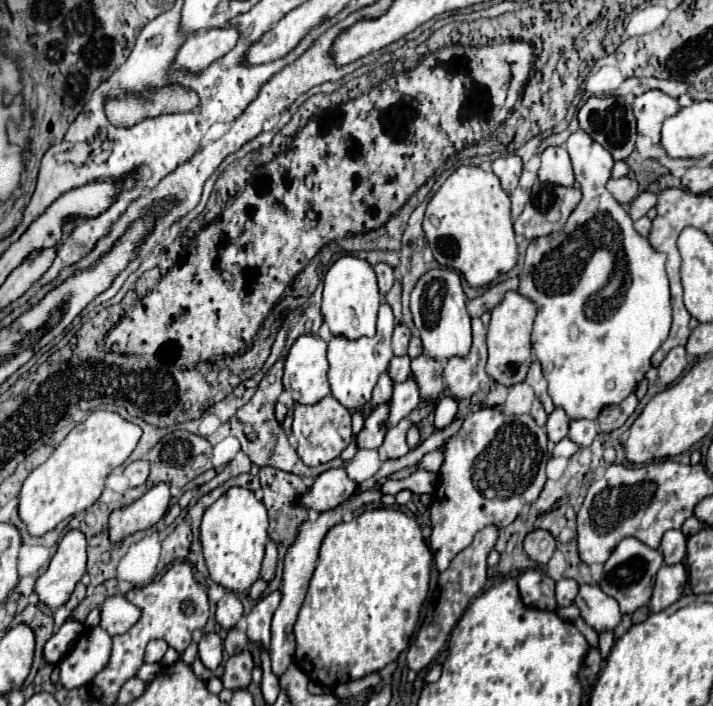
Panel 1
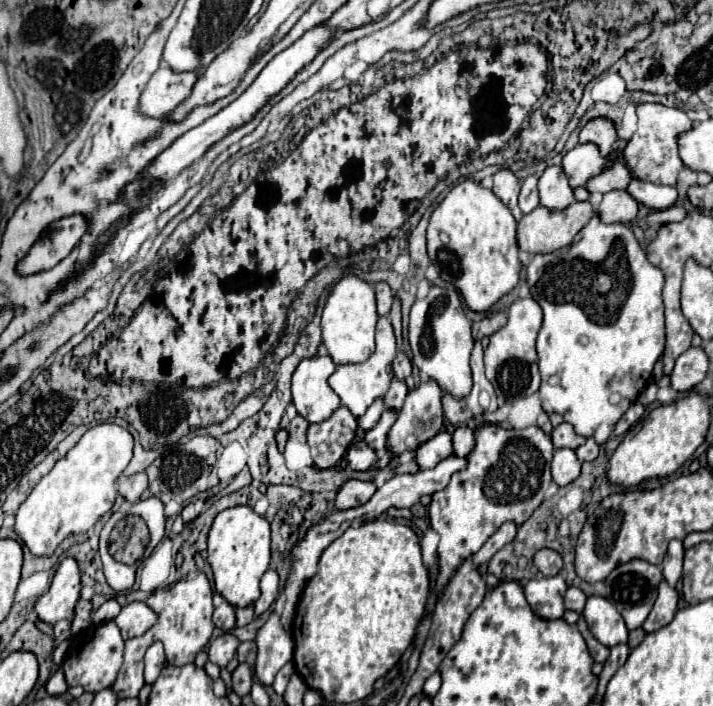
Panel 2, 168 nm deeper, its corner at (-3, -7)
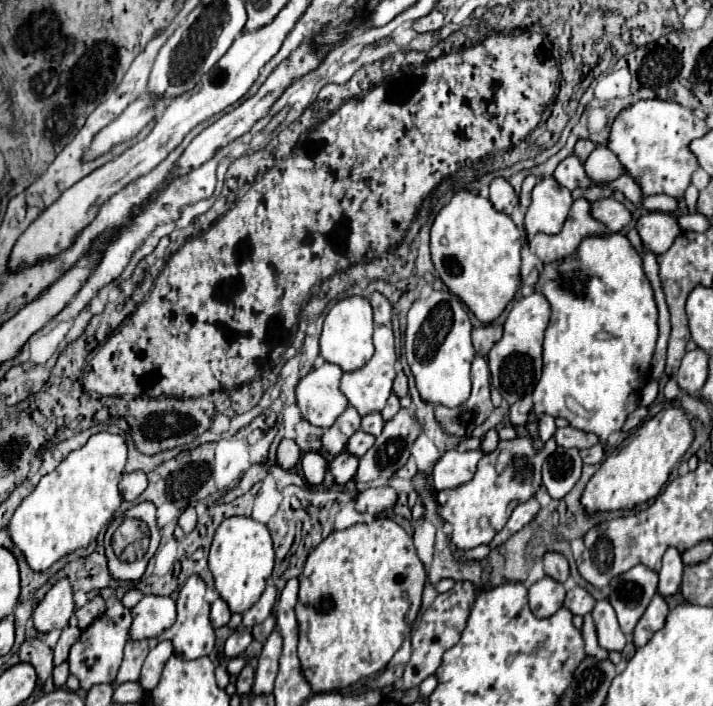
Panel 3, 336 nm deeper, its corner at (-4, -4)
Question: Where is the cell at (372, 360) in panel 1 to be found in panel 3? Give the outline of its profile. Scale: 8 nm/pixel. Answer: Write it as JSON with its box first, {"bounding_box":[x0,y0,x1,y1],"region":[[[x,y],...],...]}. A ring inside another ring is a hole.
{"bounding_box":[340,325,396,415],"region":[[[380,325],[374,329],[374,347],[376,347],[374,357],[364,367],[344,373],[340,379],[340,391],[346,395],[348,403],[360,415],[384,409],[388,395],[392,393],[392,383],[396,377],[396,367],[394,367],[396,365],[396,347],[394,347],[394,333],[392,333],[390,325]]]}

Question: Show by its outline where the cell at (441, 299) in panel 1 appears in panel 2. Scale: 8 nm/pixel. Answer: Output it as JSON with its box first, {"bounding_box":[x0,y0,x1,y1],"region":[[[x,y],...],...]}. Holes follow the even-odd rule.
{"bounding_box":[409,286,473,400],"region":[[[431,286],[429,294],[413,304],[409,314],[409,346],[413,352],[411,362],[419,368],[423,378],[437,380],[439,388],[457,400],[465,398],[471,388],[469,356],[473,344],[471,320],[465,318],[461,298],[455,290]]]}

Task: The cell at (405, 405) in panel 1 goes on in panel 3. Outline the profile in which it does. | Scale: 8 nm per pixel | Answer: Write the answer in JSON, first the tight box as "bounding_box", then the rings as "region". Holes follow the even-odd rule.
{"bounding_box":[346,431,374,457],"region":[[[356,431],[356,433],[350,437],[350,441],[348,441],[348,445],[346,445],[346,451],[348,451],[348,453],[354,453],[356,457],[362,457],[372,445],[374,445],[374,435],[370,435],[370,433],[366,433],[366,431]]]}

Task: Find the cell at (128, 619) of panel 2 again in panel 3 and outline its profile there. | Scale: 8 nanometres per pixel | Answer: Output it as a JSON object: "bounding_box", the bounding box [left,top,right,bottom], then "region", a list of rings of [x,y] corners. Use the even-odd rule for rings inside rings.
{"bounding_box":[130,595,176,639],"region":[[[146,595],[132,609],[130,639],[158,637],[158,633],[162,633],[174,623],[174,617],[176,617],[176,603],[172,597]]]}

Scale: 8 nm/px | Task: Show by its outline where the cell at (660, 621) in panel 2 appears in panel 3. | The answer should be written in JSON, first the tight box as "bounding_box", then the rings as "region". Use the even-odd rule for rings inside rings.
{"bounding_box":[634,593,670,647],"region":[[[656,593],[654,599],[650,601],[646,613],[642,615],[642,619],[638,621],[638,625],[636,625],[636,629],[634,629],[634,643],[636,643],[636,647],[646,645],[646,641],[648,641],[656,631],[660,631],[660,629],[666,625],[668,613],[670,613],[670,609],[668,609],[666,599],[664,599],[660,593]]]}

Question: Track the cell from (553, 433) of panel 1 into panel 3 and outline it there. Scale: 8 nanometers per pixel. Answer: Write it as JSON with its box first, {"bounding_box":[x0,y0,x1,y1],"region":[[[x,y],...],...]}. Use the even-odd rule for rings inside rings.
{"bounding_box":[554,427,598,449],"region":[[[564,427],[564,429],[556,429],[554,439],[560,447],[576,447],[576,449],[584,449],[590,445],[598,443],[598,437],[592,433],[584,433],[580,429],[574,427]]]}

